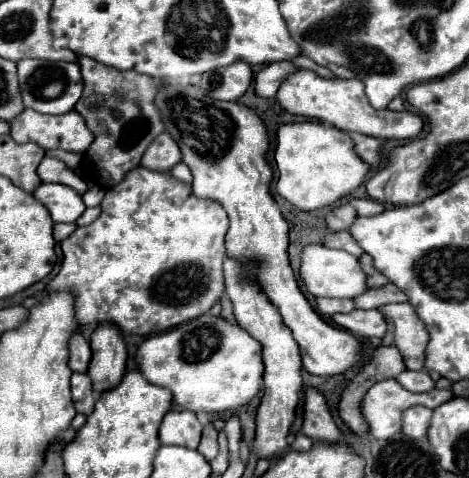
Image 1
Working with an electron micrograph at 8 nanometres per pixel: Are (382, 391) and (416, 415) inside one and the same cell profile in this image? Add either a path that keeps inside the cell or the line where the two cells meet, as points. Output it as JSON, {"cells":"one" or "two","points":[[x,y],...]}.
{"cells":"two","points":[[400,433],[402,415],[403,412],[407,410],[408,407],[421,405],[426,406],[427,408],[430,408],[433,411]]}

